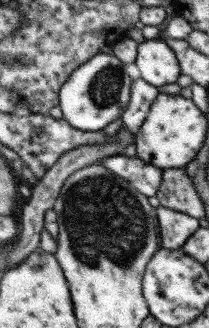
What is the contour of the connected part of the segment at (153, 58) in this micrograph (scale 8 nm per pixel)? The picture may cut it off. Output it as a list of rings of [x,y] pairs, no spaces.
[[[161,37],[139,43],[135,64],[141,78],[156,87],[173,84],[182,75],[176,54]]]

